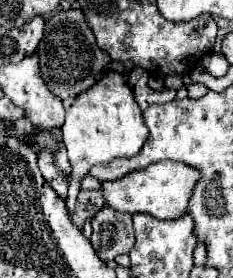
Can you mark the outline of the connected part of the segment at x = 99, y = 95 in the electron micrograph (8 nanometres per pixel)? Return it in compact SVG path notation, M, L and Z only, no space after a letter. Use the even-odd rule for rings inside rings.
M106 72L92 88L76 96L74 104L66 110L66 122L60 130L74 170L66 198L66 208L70 214L76 207L80 184L86 172L96 164L108 164L116 158L136 156L148 136L148 128L142 120L142 110L138 108L132 90L120 72Z

